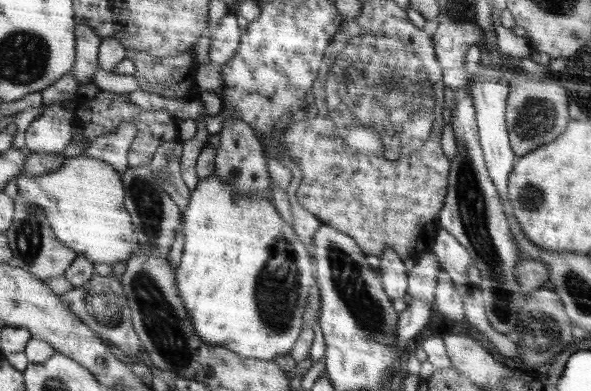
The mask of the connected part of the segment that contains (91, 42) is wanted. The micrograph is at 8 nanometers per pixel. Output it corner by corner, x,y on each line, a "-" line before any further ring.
80,23
77,31
78,36
78,59
74,63
72,73
79,84
89,83
94,78
98,68
98,49
101,37
96,34
94,29
88,25

